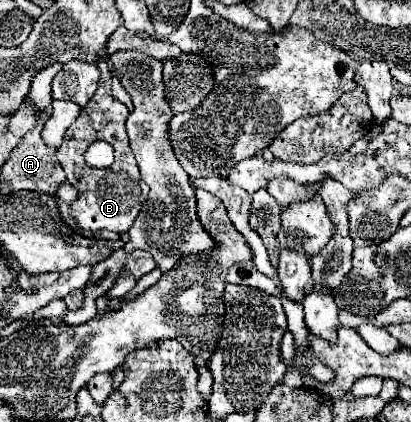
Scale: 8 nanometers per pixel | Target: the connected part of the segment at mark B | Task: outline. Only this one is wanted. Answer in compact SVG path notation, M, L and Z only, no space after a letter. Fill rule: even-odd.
M98 58L98 68L100 68L100 80L94 96L88 100L88 104L82 108L80 116L72 122L72 126L64 134L62 146L56 150L56 156L60 164L66 170L66 178L76 190L80 192L78 200L72 202L72 216L76 218L78 226L84 230L112 230L116 234L124 234L132 222L136 220L142 205L148 200L148 186L142 182L138 174L138 166L126 136L126 118L128 110L124 104L120 104L112 96L112 72L110 66L106 64L104 58ZM94 140L106 140L112 142L116 160L110 168L90 168L84 162L84 152Z

